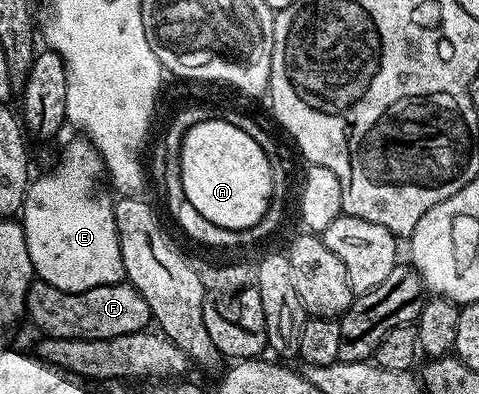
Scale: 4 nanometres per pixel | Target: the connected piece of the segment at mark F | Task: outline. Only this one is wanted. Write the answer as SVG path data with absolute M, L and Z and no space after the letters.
M42 282L32 283L27 292L26 315L43 331L44 337L108 340L121 334L142 332L153 317L145 298L132 284L106 284L84 292L66 292Z

